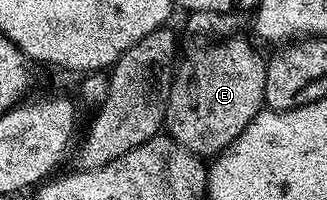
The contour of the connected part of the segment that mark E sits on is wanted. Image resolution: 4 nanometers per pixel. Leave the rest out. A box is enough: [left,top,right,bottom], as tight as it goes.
[164,38,268,155]

